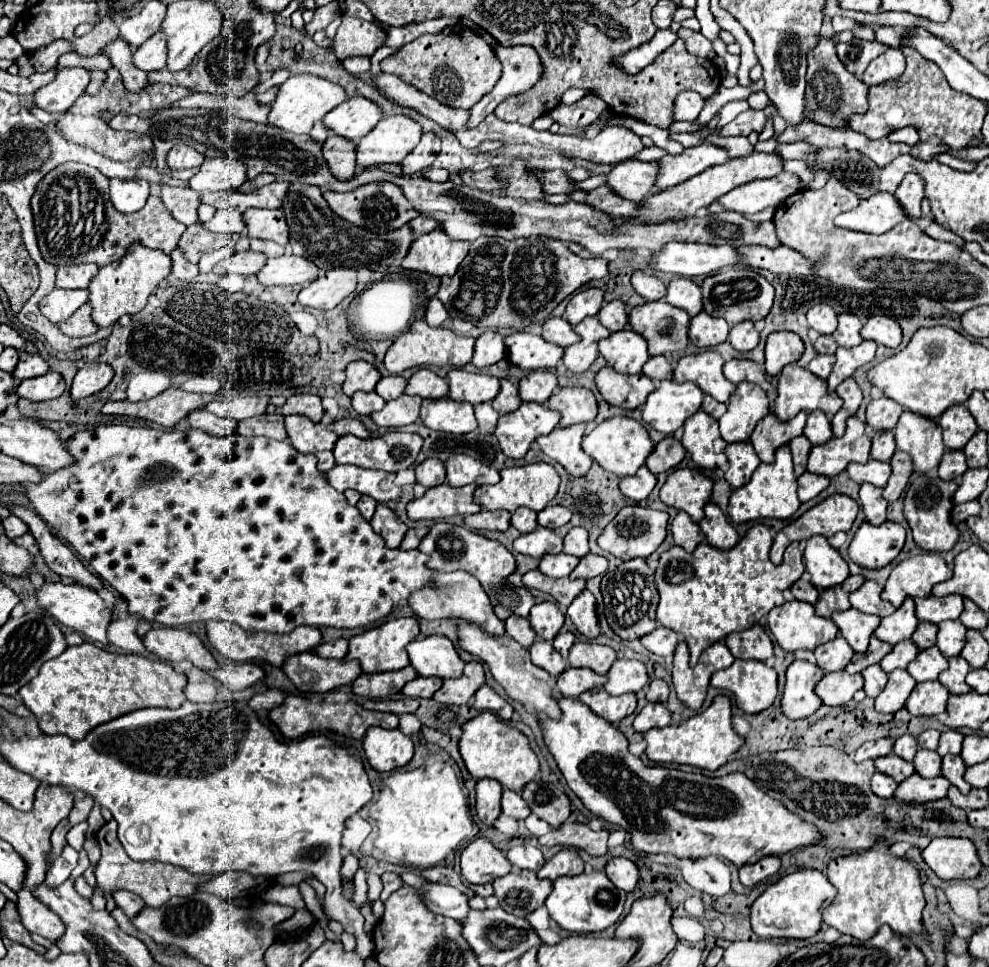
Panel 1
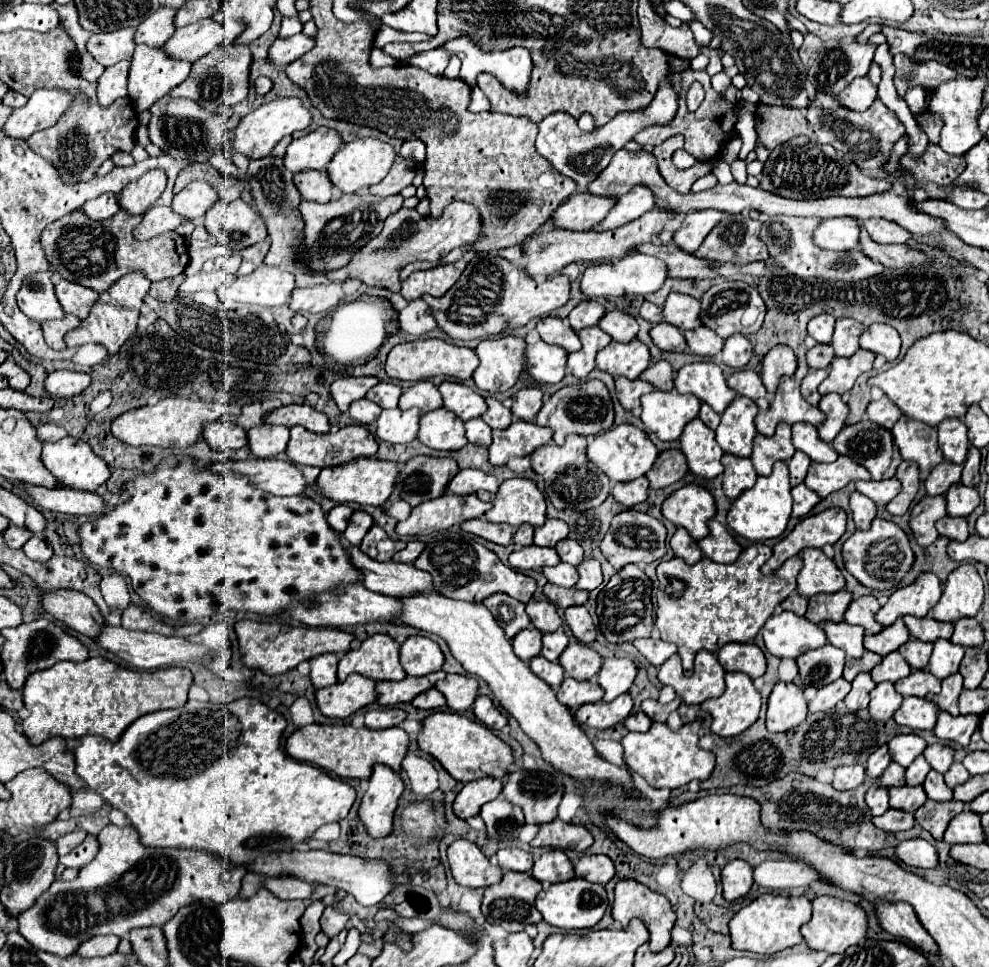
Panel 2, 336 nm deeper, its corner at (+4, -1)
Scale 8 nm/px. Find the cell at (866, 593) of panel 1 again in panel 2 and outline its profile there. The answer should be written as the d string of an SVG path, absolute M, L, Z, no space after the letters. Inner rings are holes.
M861 596L853 600L845 612L847 624L857 624L865 628L865 634L879 634L881 624L875 622L875 614L879 612L879 602L875 596Z

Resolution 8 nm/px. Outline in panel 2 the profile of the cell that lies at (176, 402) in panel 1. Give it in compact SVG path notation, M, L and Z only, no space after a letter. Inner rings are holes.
M163 398L155 406L143 406L119 416L113 424L113 436L129 446L159 446L159 448L189 448L193 446L207 422L219 420L227 414L225 404L203 402L203 400L183 400L183 398Z

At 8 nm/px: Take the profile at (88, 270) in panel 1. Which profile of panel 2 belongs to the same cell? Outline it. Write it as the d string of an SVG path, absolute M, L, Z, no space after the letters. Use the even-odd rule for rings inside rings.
M61 280L59 284L55 284L55 292L65 314L73 314L81 320L89 316L91 306L99 300L99 294L95 290L67 280Z

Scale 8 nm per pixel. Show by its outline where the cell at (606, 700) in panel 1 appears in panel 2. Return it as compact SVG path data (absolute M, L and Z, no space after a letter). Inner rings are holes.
M623 694L619 696L617 700L605 704L605 702L595 702L595 704L583 704L575 718L577 722L581 724L587 724L587 726L593 726L593 728L599 728L599 730L605 730L605 728L611 728L619 722L623 722L629 712L633 708L633 700L629 694Z

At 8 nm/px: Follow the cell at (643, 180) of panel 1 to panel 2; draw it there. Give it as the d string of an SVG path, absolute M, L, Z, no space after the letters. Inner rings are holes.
M579 192L569 196L551 214L551 224L561 230L591 230L595 224L599 224L599 220L603 220L603 216L607 216L611 204L615 204L615 200Z

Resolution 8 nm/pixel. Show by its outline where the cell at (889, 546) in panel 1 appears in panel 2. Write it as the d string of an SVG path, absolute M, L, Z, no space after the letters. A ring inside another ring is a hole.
M875 518L869 530L857 530L851 538L845 540L843 562L847 572L851 572L863 586L873 590L893 590L913 566L915 554L909 546L907 534L895 522Z

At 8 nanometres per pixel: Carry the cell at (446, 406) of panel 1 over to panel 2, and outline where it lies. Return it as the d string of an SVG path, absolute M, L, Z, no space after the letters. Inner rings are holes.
M445 408L431 410L421 416L417 438L433 450L461 450L467 444L463 422Z

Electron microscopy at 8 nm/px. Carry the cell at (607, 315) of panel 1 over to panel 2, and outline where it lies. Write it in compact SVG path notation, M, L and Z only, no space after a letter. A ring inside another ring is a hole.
M619 310L605 314L599 320L599 328L603 332L607 332L615 342L631 342L639 332L637 320L625 312L619 312Z

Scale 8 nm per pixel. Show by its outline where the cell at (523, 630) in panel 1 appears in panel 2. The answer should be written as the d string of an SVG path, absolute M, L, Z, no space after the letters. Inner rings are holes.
M533 626L521 630L521 632L513 638L515 654L517 654L521 660L525 660L525 662L529 662L531 658L539 656L539 654L541 654L541 636L543 636L543 634L541 634L537 628L533 628Z

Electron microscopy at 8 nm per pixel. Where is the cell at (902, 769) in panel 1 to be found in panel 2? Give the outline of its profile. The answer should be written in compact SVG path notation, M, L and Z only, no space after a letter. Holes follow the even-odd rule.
M901 786L901 788L889 788L889 798L891 798L891 808L905 810L905 812L915 812L917 808L923 806L927 800L923 786Z

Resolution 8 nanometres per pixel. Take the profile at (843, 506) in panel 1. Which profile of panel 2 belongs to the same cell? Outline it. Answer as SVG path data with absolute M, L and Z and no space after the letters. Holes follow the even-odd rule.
M829 508L829 510L821 512L821 514L813 514L813 516L803 518L781 542L775 544L773 556L763 564L761 572L763 572L763 574L775 572L787 558L797 556L803 548L823 548L825 544L835 544L835 542L845 534L845 518L847 518L847 514L845 514L841 508Z

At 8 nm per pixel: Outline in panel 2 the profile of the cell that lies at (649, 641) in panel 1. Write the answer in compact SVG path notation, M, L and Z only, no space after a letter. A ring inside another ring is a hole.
M645 638L645 640L635 640L633 646L655 666L659 668L665 660L669 660L673 654L677 654L677 646L671 642L655 640L655 638Z

